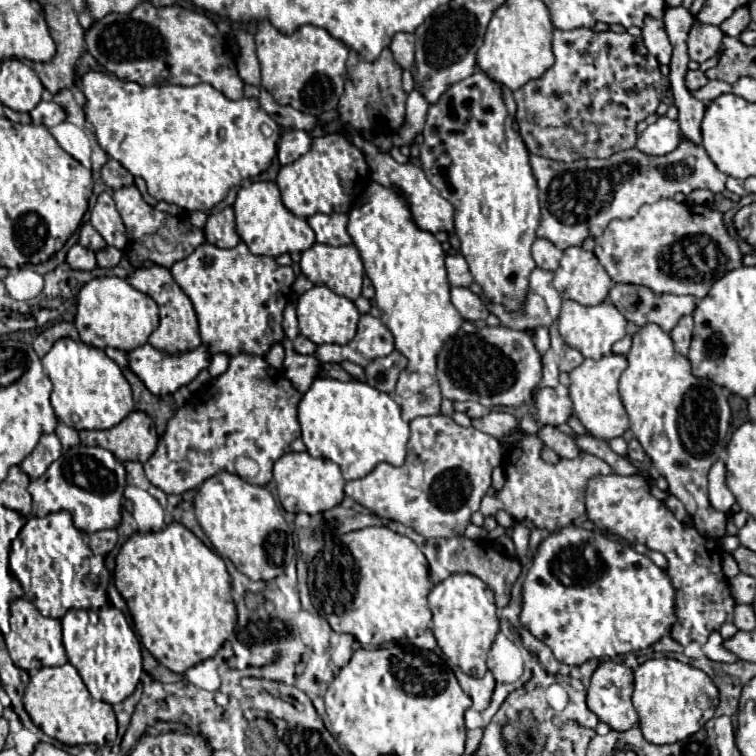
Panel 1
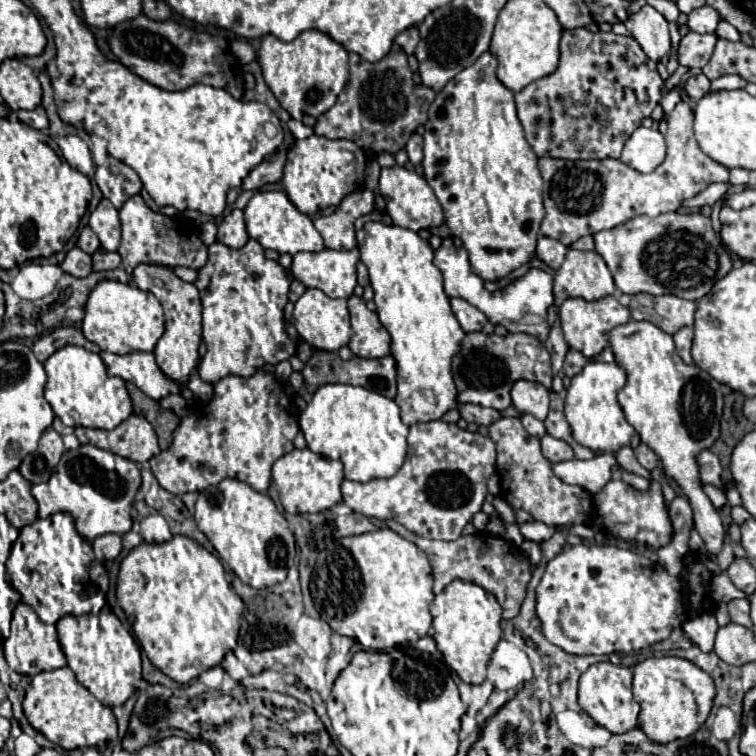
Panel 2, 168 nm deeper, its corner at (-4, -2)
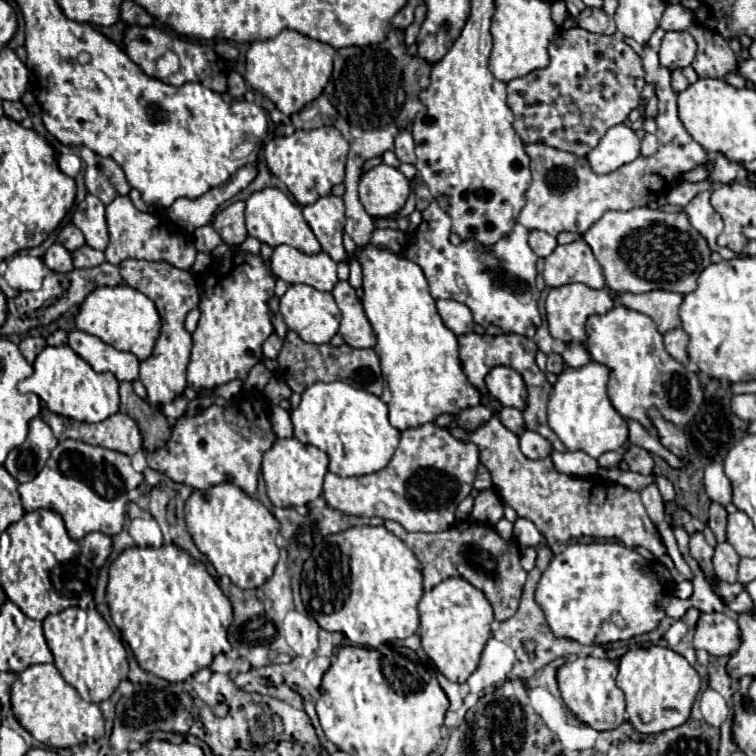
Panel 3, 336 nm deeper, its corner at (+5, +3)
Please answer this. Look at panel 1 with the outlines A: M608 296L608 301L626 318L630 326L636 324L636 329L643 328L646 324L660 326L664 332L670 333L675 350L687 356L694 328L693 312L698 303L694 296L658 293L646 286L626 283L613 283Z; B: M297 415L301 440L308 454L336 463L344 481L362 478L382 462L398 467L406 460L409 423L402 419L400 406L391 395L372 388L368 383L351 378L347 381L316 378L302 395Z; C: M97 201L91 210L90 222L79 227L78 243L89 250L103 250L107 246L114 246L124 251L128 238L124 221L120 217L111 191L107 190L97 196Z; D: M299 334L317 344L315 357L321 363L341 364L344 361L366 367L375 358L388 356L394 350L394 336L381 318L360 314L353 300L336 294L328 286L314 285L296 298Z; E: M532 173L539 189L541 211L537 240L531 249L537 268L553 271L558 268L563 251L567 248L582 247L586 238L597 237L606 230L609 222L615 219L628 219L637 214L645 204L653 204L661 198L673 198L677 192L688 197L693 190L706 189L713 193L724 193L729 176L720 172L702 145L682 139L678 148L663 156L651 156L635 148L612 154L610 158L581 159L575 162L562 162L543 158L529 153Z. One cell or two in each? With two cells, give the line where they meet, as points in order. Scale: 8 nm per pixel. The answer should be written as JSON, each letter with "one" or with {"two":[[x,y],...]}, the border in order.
{"A":{"two":[[692,315],[689,313],[684,315],[670,332]]},"B":"one","C":{"two":[[90,222],[100,234],[107,245]]},"D":{"two":[[361,315],[357,321],[354,335],[347,342],[342,344],[325,342],[317,345]]},"E":{"two":[[537,238],[548,239],[562,251]]}}

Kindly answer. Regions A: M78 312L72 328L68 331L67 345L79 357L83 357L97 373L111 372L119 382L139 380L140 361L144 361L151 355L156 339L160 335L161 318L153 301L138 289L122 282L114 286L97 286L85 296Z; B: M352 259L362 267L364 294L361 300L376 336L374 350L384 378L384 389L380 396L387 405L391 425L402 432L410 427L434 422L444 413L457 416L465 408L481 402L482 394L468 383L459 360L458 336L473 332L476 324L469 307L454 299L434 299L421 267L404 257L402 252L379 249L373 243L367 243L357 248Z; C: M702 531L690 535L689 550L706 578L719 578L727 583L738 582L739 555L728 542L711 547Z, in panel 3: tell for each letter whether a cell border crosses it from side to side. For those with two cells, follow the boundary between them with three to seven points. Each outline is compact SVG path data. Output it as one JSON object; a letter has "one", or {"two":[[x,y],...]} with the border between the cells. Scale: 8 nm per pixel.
{"A":{"two":[[72,328],[93,334],[119,350],[128,350],[140,360]]},"B":{"two":[[436,300],[436,311],[442,322],[457,336]]},"C":{"two":[[714,548],[711,564],[716,577]]}}

